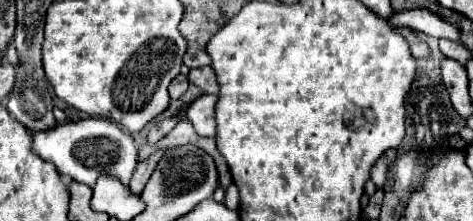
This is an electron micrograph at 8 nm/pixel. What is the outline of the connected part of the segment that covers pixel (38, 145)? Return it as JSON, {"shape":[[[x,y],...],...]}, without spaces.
{"shape":[[[89,117],[89,119],[71,121],[71,123],[61,123],[47,131],[39,131],[39,133],[29,131],[29,133],[33,137],[33,143],[31,143],[33,153],[37,153],[45,161],[55,163],[55,167],[61,175],[67,173],[73,181],[85,183],[89,187],[93,187],[97,177],[103,173],[113,175],[113,177],[121,179],[121,183],[129,185],[133,169],[139,163],[137,145],[135,145],[133,137],[129,133],[121,131],[117,127],[117,123],[107,121],[107,119]]]}

